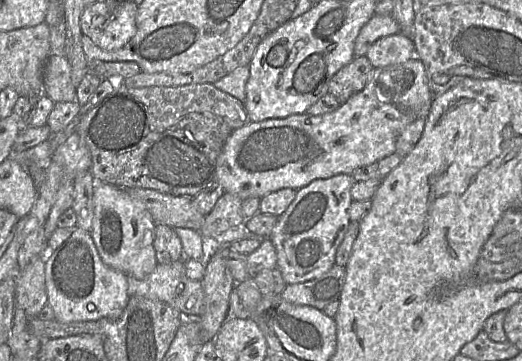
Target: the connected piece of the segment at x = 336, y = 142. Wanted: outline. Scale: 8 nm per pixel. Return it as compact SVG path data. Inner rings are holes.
M417 56L399 65L374 68L367 85L333 112L321 115L301 113L259 122L250 121L233 130L217 158L216 181L224 192L244 200L249 197L262 198L282 188L297 190L313 180L337 174L351 175L355 169L395 153L399 133L414 120L426 117L433 99L426 67Z

